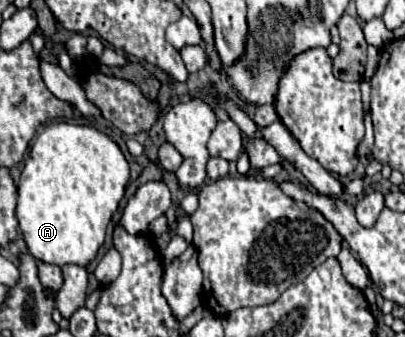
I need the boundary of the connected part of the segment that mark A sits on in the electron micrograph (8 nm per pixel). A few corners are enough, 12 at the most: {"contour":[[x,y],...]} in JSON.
{"contour":[[48,124],[16,218],[46,264],[88,266],[128,162],[92,126]]}

